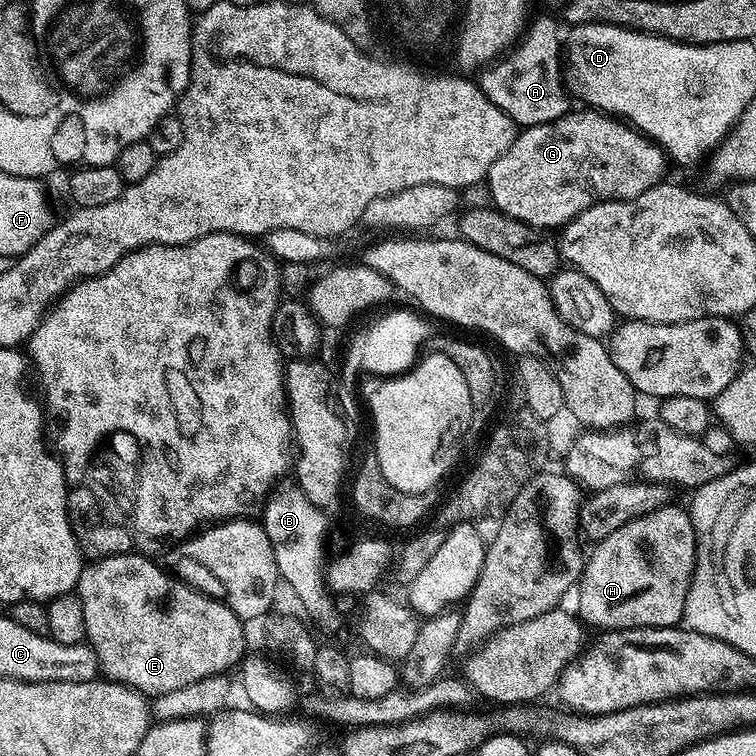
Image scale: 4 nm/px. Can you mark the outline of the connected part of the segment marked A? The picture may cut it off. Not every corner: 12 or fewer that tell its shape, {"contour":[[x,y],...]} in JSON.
{"contour":[[540,14],[478,83],[517,126],[570,110],[562,30]]}

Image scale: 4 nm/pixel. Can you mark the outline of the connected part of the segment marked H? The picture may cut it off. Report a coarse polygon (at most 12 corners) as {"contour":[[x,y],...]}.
{"contour":[[692,517],[618,526],[578,581],[585,625],[675,628],[696,565]]}

